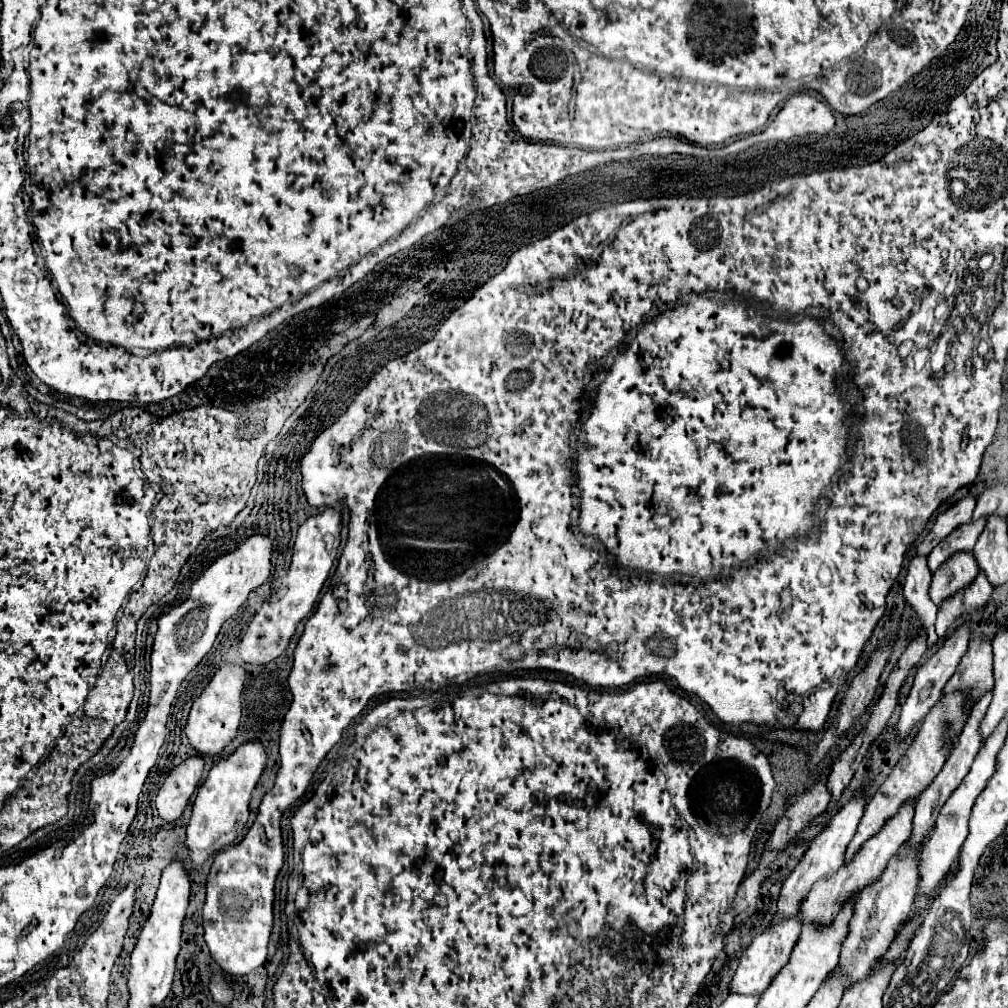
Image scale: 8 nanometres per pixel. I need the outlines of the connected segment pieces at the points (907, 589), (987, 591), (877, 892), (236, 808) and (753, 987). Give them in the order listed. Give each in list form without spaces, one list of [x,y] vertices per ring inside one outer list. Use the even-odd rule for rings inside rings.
[[[914,556],[904,582],[904,598],[920,620],[920,628],[926,632],[928,648],[938,644],[938,636],[934,636],[934,608],[936,604],[930,600],[930,570],[926,566],[926,556]]]
[[[978,572],[974,584],[958,594],[954,594],[950,600],[946,600],[942,604],[942,608],[938,610],[938,620],[936,620],[936,634],[940,636],[940,640],[944,640],[950,632],[950,628],[954,626],[954,622],[962,616],[972,616],[974,612],[980,612],[986,608],[990,596],[992,596],[992,584],[986,580],[986,576],[982,572]]]
[[[912,852],[904,860],[892,856],[882,878],[876,884],[868,886],[856,900],[854,916],[850,920],[848,936],[842,942],[842,952],[838,962],[838,968],[842,968],[846,976],[850,976],[848,988],[852,988],[858,980],[862,980],[862,976],[868,976],[872,972],[874,964],[878,964],[880,956],[886,954],[888,946],[896,938],[900,924],[910,916],[916,898],[914,890],[918,884],[918,854],[920,852]]]
[[[260,742],[242,744],[232,756],[222,756],[208,772],[208,778],[198,788],[198,796],[192,806],[192,818],[186,828],[186,848],[194,868],[202,866],[212,854],[238,842],[242,836],[250,810],[250,798],[260,774],[266,766],[266,752]]]
[[[794,916],[792,920],[788,918],[786,922],[782,922],[780,926],[770,926],[754,938],[754,942],[744,950],[738,970],[730,982],[728,990],[732,994],[750,994],[750,996],[758,994],[760,996],[760,992],[770,986],[770,980],[774,980],[774,976],[786,966],[786,960],[790,960],[790,952],[792,952],[794,944],[798,942],[798,936],[800,936],[798,918],[800,916]]]

